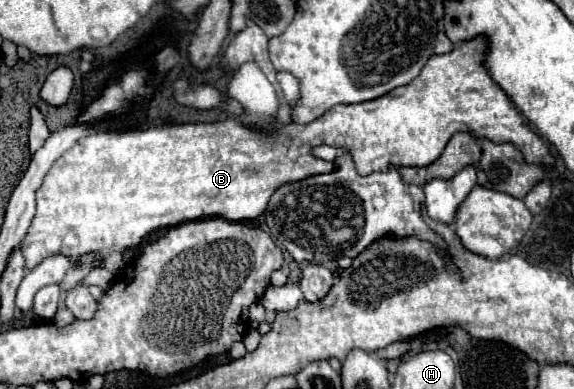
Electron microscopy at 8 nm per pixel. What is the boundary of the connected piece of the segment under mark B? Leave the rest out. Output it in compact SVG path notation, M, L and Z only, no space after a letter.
M483 37L463 41L461 45L455 45L451 53L433 55L419 73L419 77L415 77L409 85L397 87L383 97L357 105L337 105L309 125L279 125L279 129L271 135L251 131L239 121L177 127L157 121L145 131L87 135L77 141L69 151L65 151L61 159L57 159L57 163L45 177L41 189L37 191L37 211L21 243L25 263L29 269L35 269L49 255L65 253L79 259L89 251L97 251L101 253L103 267L117 275L125 267L121 257L123 249L138 247L143 238L159 227L173 227L185 221L205 219L213 215L227 221L253 221L265 213L271 195L281 185L337 171L337 165L333 161L313 157L311 149L317 145L329 145L349 151L355 161L357 173L369 175L373 171L385 171L389 163L393 167L429 165L441 155L453 133L469 131L477 139L513 143L525 155L527 163L551 165L555 157L551 155L547 143L529 129L525 117L493 83L487 69L483 67L485 53L487 43Z

